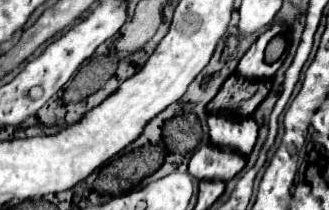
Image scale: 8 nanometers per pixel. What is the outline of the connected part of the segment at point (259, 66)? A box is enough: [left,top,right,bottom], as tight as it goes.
[237,23,285,79]

